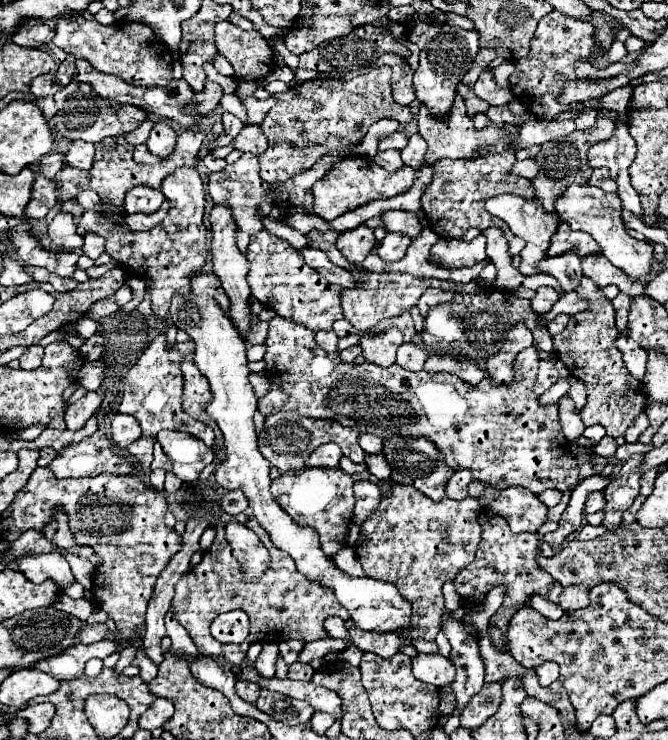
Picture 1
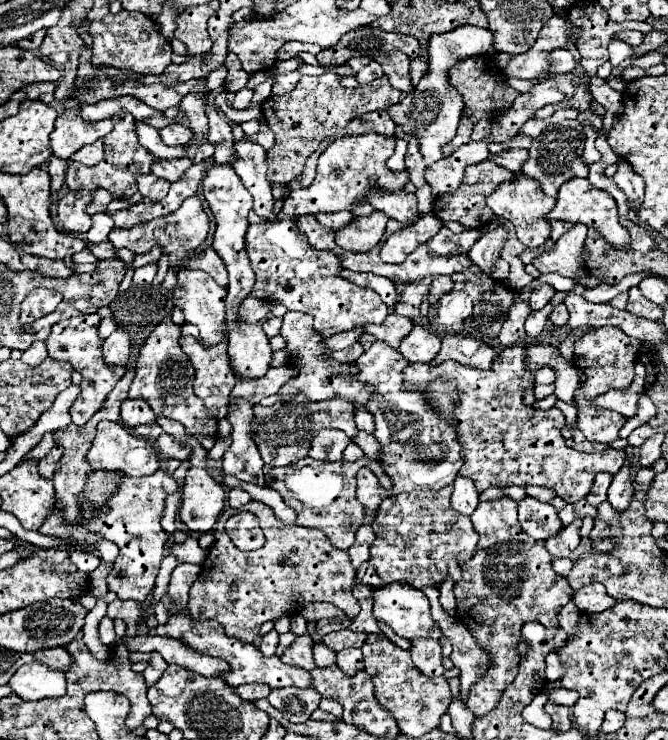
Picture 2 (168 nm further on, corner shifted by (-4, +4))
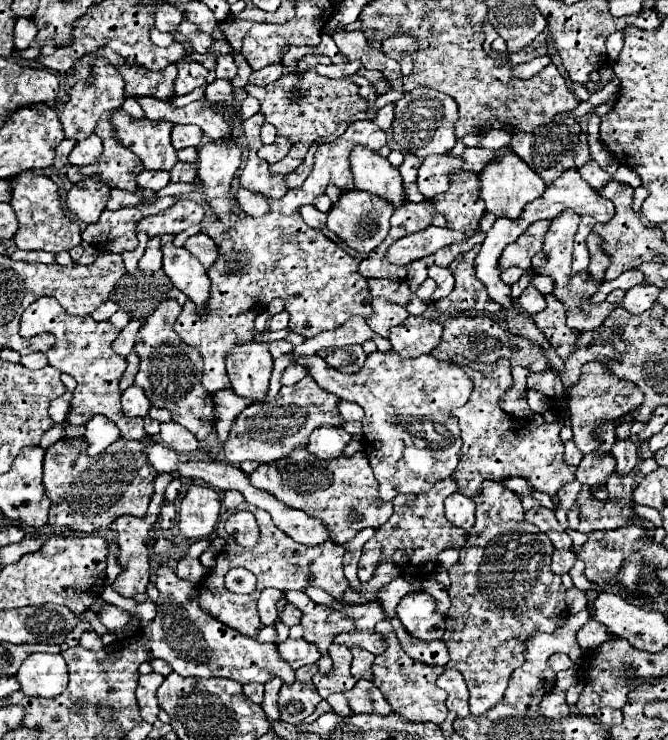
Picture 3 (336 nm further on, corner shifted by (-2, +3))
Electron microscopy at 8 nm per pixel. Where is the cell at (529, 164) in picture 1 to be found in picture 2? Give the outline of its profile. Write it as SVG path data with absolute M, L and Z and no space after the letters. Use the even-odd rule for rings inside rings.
M505 150L501 154L489 154L489 160L493 160L495 164L499 164L511 172L521 170L521 164L525 162L525 158L529 158L527 150Z

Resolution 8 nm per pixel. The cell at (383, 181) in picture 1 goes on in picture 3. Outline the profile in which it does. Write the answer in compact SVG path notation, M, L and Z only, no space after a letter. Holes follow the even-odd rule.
M355 121L331 143L323 143L315 153L315 167L299 189L289 189L279 201L269 201L271 211L259 219L245 213L239 215L239 223L231 229L221 223L213 223L205 229L209 237L219 245L219 259L209 269L211 279L211 299L209 313L197 315L195 307L187 301L175 321L175 333L195 347L203 357L203 389L215 393L229 387L229 377L225 371L225 355L231 345L251 341L253 319L257 313L273 299L283 299L285 311L291 315L291 331L303 335L305 339L319 335L321 331L333 331L341 327L349 317L371 315L371 293L367 281L357 273L357 261L329 243L329 239L304 223L299 215L299 207L313 203L325 193L327 185L333 183L339 189L355 189L351 175L351 151L357 147L369 147L373 151L387 145L387 133L381 131L373 121Z

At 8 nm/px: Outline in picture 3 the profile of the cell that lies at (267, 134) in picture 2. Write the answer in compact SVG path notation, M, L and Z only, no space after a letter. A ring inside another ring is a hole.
M277 137L275 143L271 143L271 145L263 145L263 147L259 149L259 157L267 159L269 163L275 163L275 161L279 161L279 159L283 159L283 157L287 155L289 147L291 147L291 143L287 143L287 139Z

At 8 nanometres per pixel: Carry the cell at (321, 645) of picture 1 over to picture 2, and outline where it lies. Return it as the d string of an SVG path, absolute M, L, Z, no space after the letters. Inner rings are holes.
M339 630L339 632L331 632L323 638L323 642L333 648L335 652L343 650L343 648L361 648L367 640L367 634L359 634L353 630Z

